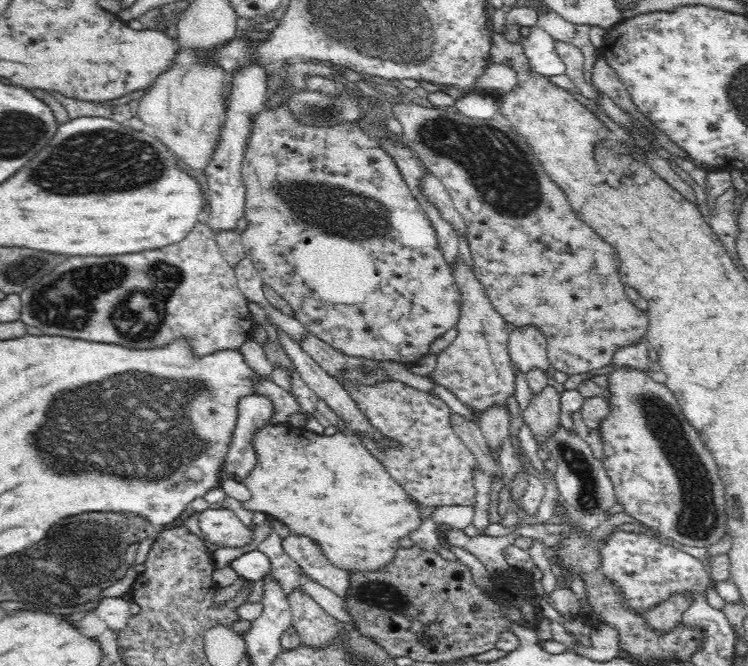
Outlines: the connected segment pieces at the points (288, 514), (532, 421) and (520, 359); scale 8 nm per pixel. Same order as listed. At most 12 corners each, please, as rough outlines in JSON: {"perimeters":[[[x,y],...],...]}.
{"perimeters":[[[253,434],[243,508],[374,571],[420,528],[354,438]],[[562,386],[535,394],[522,420],[538,444],[560,424]],[[513,327],[508,349],[516,368],[549,368],[540,327]]]}

